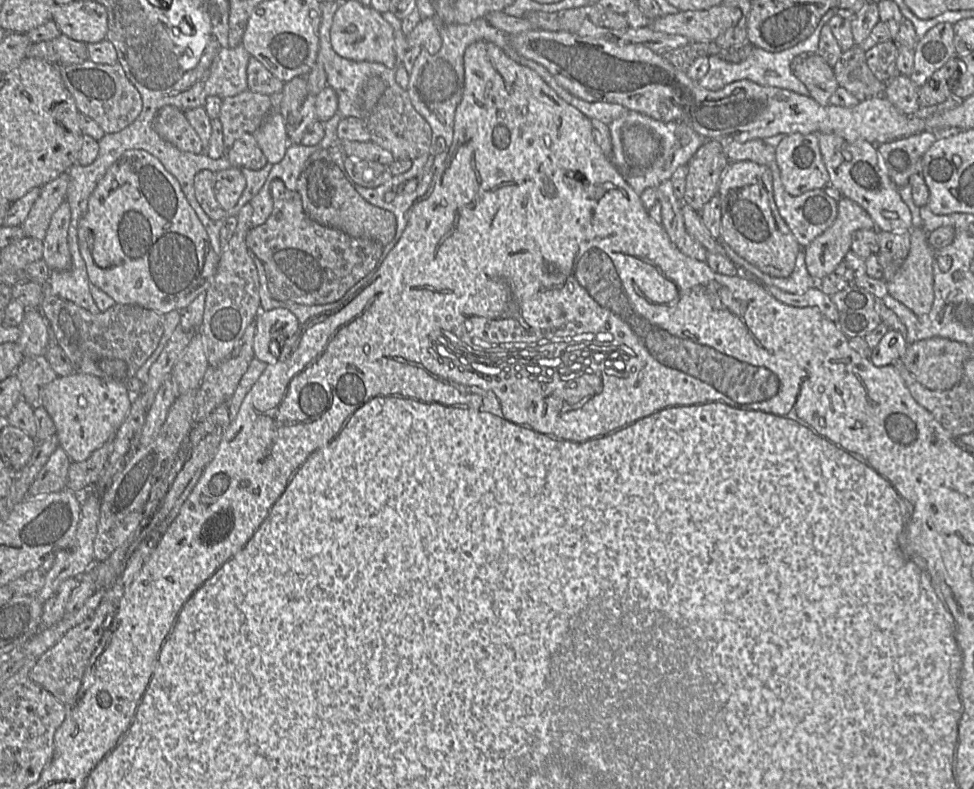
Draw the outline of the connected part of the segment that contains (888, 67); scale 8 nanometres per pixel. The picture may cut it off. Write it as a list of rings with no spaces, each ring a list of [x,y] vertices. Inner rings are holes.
[[[894,40],[876,44],[865,52],[866,63],[875,77],[888,83],[900,75],[896,66],[898,45]]]

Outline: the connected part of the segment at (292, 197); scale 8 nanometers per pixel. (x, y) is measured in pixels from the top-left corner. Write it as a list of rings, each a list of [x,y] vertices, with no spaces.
[[[280,179],[272,182],[271,196],[273,209],[269,218],[265,223],[250,228],[246,245],[262,262],[268,289],[274,299],[302,305],[336,302],[350,288],[374,273],[383,252],[381,243],[354,238],[314,221],[305,212],[297,190],[287,189]]]

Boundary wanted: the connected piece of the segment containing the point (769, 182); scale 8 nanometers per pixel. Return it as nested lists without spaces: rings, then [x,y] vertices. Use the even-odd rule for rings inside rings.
[[[752,161],[730,162],[719,185],[717,196],[721,205],[720,241],[727,244],[741,258],[773,277],[785,278],[795,267],[797,254],[804,252],[787,224],[780,216],[773,197],[773,178],[769,168]]]

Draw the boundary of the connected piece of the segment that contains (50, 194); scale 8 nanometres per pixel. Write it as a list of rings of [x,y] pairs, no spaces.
[[[62,173],[41,187],[41,192],[21,227],[25,236],[44,238],[51,218],[66,198],[69,174]]]

